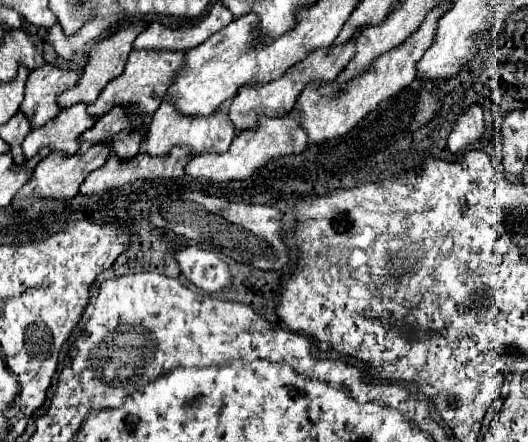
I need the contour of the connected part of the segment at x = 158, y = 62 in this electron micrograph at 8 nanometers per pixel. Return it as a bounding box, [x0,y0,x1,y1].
[87,51,183,121]

